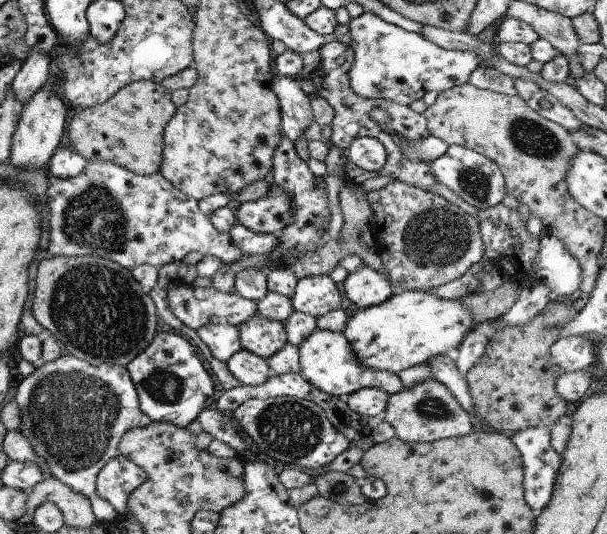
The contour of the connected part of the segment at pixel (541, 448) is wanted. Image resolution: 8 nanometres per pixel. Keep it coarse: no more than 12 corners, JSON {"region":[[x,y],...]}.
{"region":[[550,429],[509,437],[522,461],[523,499],[547,505],[561,461]]}

